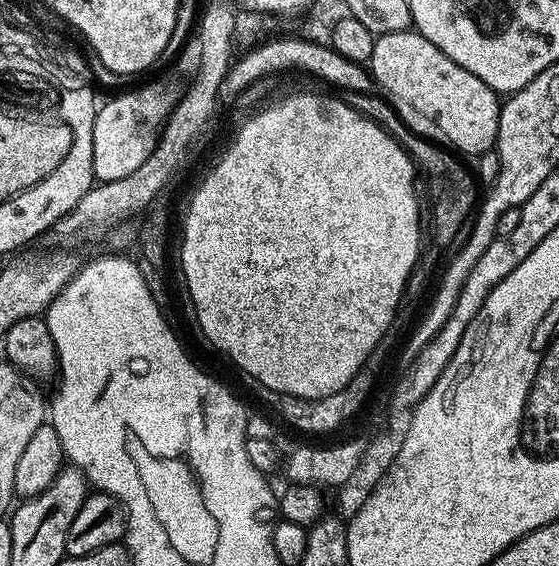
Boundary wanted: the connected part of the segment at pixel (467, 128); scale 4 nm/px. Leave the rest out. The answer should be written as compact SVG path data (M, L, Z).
M410 30L377 37L368 67L374 81L380 87L382 84L394 101L402 100L407 107L414 108L419 115L429 119L441 131L440 139L450 149L466 152L472 158L494 151L502 105L498 93L475 78L471 70L463 70L463 66L447 58L443 50L427 42L420 32Z

